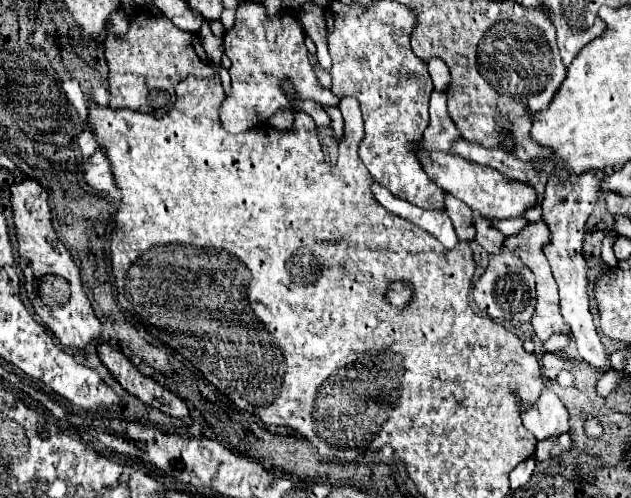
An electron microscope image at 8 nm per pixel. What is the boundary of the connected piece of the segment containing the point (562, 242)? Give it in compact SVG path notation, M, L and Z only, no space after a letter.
M589 172L587 176L571 176L571 180L563 182L553 174L553 180L547 182L545 186L545 198L541 202L543 210L543 222L551 230L551 240L543 246L543 252L551 264L553 276L559 284L559 296L561 296L561 314L563 320L571 328L571 336L577 344L579 356L595 366L599 374L611 372L613 366L609 364L609 354L597 334L593 316L589 312L589 296L587 296L587 278L585 278L585 264L583 264L583 234L585 234L585 222L591 216L599 194L601 194L601 180L605 178L603 172Z

